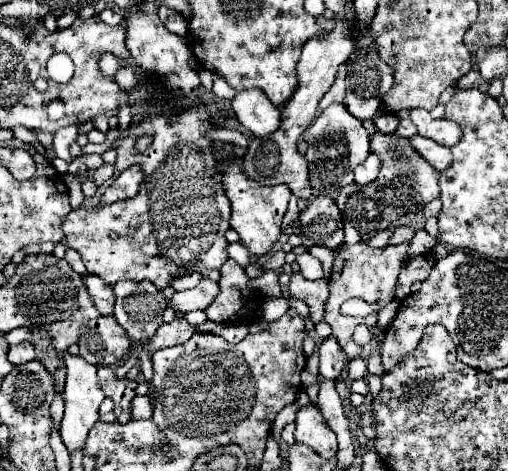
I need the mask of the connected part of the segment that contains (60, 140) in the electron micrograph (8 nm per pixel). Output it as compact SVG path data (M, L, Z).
M72 125L72 127L64 127L60 129L56 135L54 135L54 151L56 151L56 157L64 159L66 163L72 163L72 157L70 157L70 143L76 141L78 137L78 125Z

